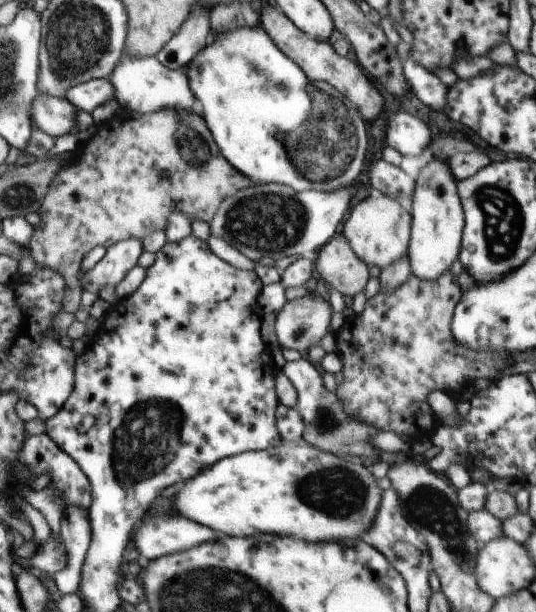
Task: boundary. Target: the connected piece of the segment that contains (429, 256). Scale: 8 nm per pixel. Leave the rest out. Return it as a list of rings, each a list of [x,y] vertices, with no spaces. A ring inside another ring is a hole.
[[[435,157],[422,169],[416,182],[413,200],[409,204],[412,213],[412,239],[409,242],[408,259],[410,274],[421,281],[438,280],[458,259],[465,216],[457,195],[457,181],[449,171],[445,158]]]

